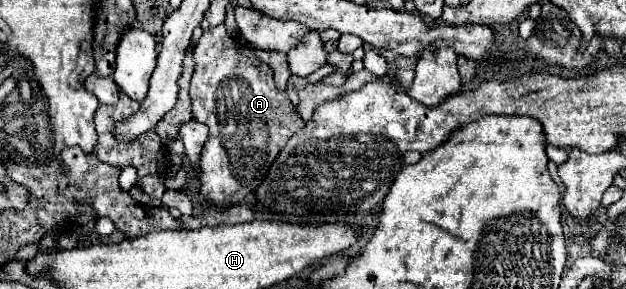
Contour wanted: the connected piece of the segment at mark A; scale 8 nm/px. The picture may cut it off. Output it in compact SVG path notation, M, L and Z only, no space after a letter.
M224 23L204 31L194 47L194 75L190 83L190 99L192 117L210 127L210 137L200 157L200 193L204 199L212 201L218 207L236 205L250 191L254 191L266 177L280 149L300 127L304 127L302 117L292 111L288 95L276 89L272 67L258 59L246 41L232 37L226 31Z

